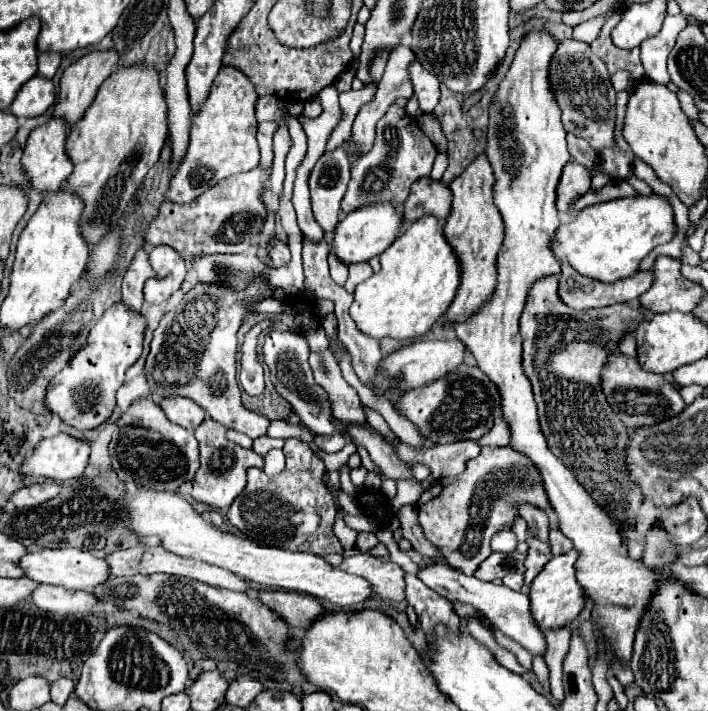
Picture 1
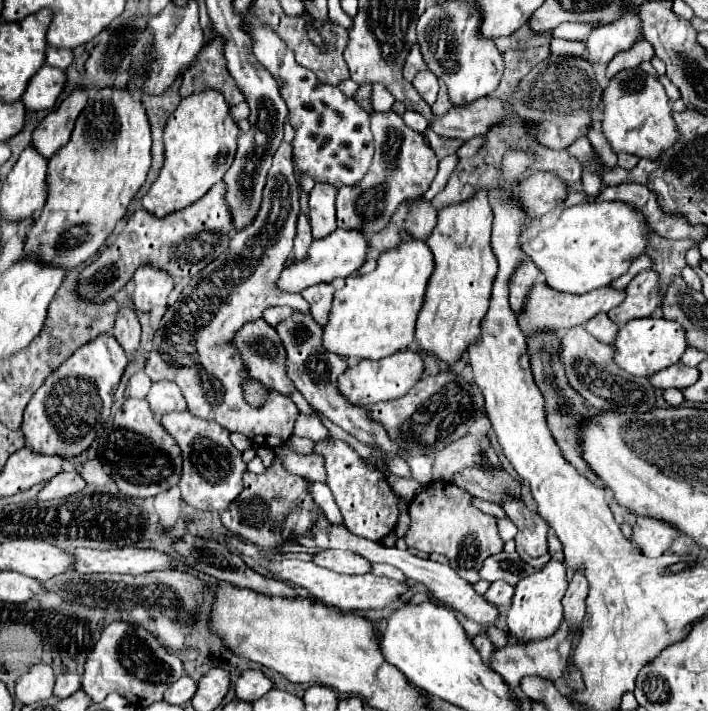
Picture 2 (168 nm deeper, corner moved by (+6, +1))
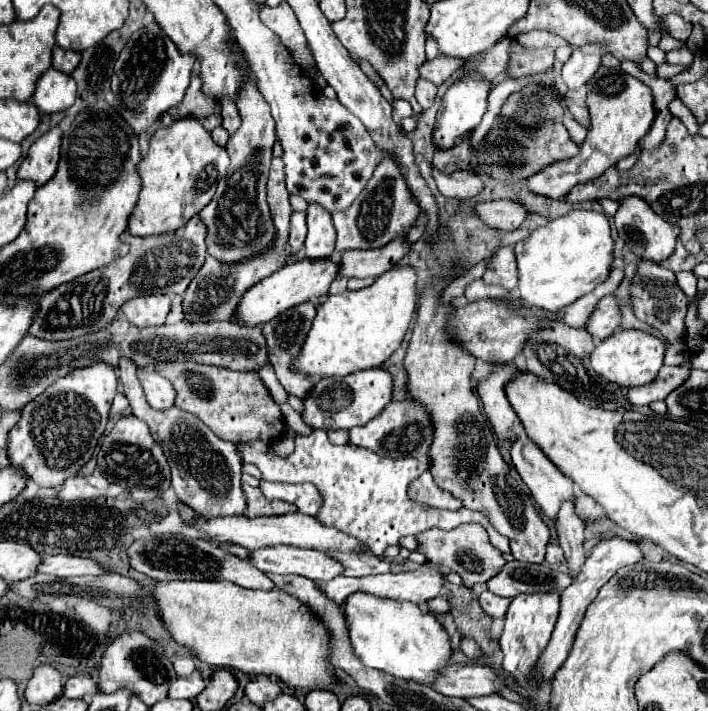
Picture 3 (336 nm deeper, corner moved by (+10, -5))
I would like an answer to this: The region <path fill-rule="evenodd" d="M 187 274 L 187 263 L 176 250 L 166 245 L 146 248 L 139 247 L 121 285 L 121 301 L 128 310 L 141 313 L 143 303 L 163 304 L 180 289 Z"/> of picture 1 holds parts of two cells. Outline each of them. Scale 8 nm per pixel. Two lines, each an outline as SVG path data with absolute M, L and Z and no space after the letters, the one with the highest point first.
M166 245L151 247L148 253L153 276L144 284L144 300L149 304L163 304L180 289L187 274L187 263Z
M146 246L139 247L121 285L121 301L128 310L141 313L144 300L143 288L146 280L153 276Z

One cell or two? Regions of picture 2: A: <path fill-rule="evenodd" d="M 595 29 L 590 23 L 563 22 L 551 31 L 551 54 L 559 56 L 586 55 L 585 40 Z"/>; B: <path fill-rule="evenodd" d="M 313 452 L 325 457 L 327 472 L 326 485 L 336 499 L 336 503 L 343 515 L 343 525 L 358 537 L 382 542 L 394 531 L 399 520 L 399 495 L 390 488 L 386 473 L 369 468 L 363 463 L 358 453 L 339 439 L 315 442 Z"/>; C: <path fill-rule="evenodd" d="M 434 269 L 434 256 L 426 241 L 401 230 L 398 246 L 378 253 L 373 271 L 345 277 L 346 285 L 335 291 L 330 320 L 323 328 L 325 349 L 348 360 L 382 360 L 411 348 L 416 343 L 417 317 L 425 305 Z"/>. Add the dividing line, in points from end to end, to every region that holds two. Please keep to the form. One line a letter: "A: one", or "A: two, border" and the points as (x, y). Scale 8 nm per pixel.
A: two, border (553, 38), (561, 37), (564, 40), (584, 40)
B: one
C: one

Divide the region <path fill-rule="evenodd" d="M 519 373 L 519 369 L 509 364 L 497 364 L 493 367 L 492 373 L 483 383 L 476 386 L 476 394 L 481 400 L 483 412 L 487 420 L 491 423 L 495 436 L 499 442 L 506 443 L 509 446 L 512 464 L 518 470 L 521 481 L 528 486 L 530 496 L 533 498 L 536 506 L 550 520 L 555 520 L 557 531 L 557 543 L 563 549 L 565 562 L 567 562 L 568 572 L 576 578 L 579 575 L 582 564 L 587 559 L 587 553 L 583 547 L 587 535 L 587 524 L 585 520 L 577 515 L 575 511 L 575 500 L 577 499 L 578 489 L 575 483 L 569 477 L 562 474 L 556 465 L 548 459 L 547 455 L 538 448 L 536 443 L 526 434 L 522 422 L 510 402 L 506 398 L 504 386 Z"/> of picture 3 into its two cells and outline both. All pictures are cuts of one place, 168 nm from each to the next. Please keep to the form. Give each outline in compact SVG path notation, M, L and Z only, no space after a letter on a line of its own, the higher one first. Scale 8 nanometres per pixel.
M497 364L493 367L492 373L483 383L476 386L476 394L481 400L483 412L487 420L491 423L495 436L499 442L506 443L509 446L512 464L518 470L521 481L528 486L530 496L533 498L536 506L550 520L555 520L558 516L559 508L562 502L575 502L578 495L575 483L569 477L562 474L556 465L548 459L547 455L538 448L536 443L526 434L522 422L510 402L506 398L504 386L519 373L519 369L509 364Z
M564 501L559 508L555 519L557 531L557 543L563 549L568 572L576 578L579 575L582 564L587 559L587 553L583 547L587 535L585 520L577 515L574 509L575 502Z

